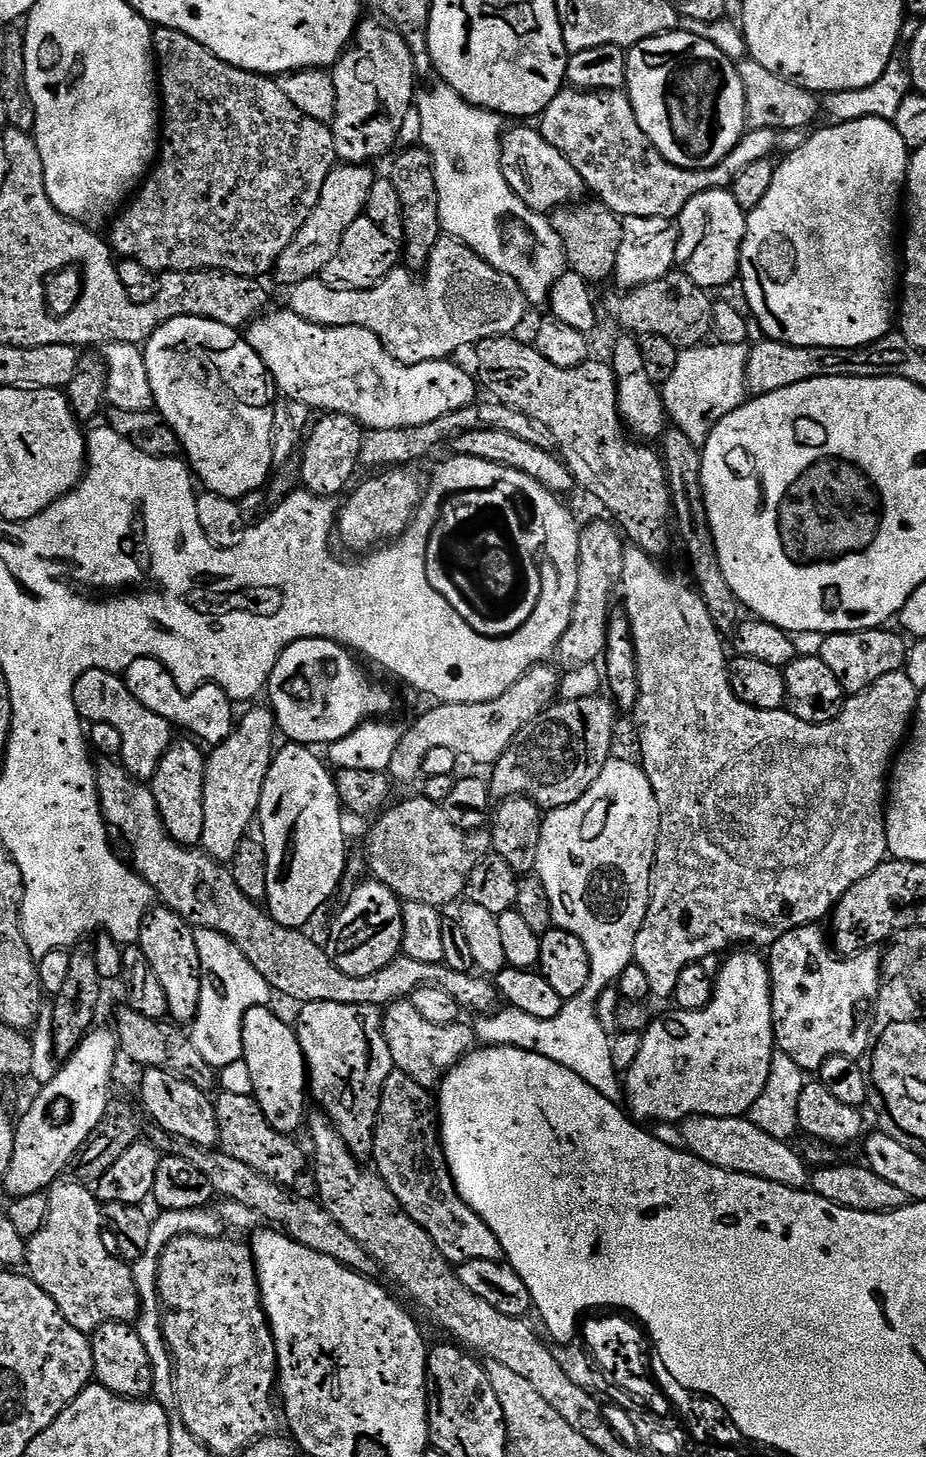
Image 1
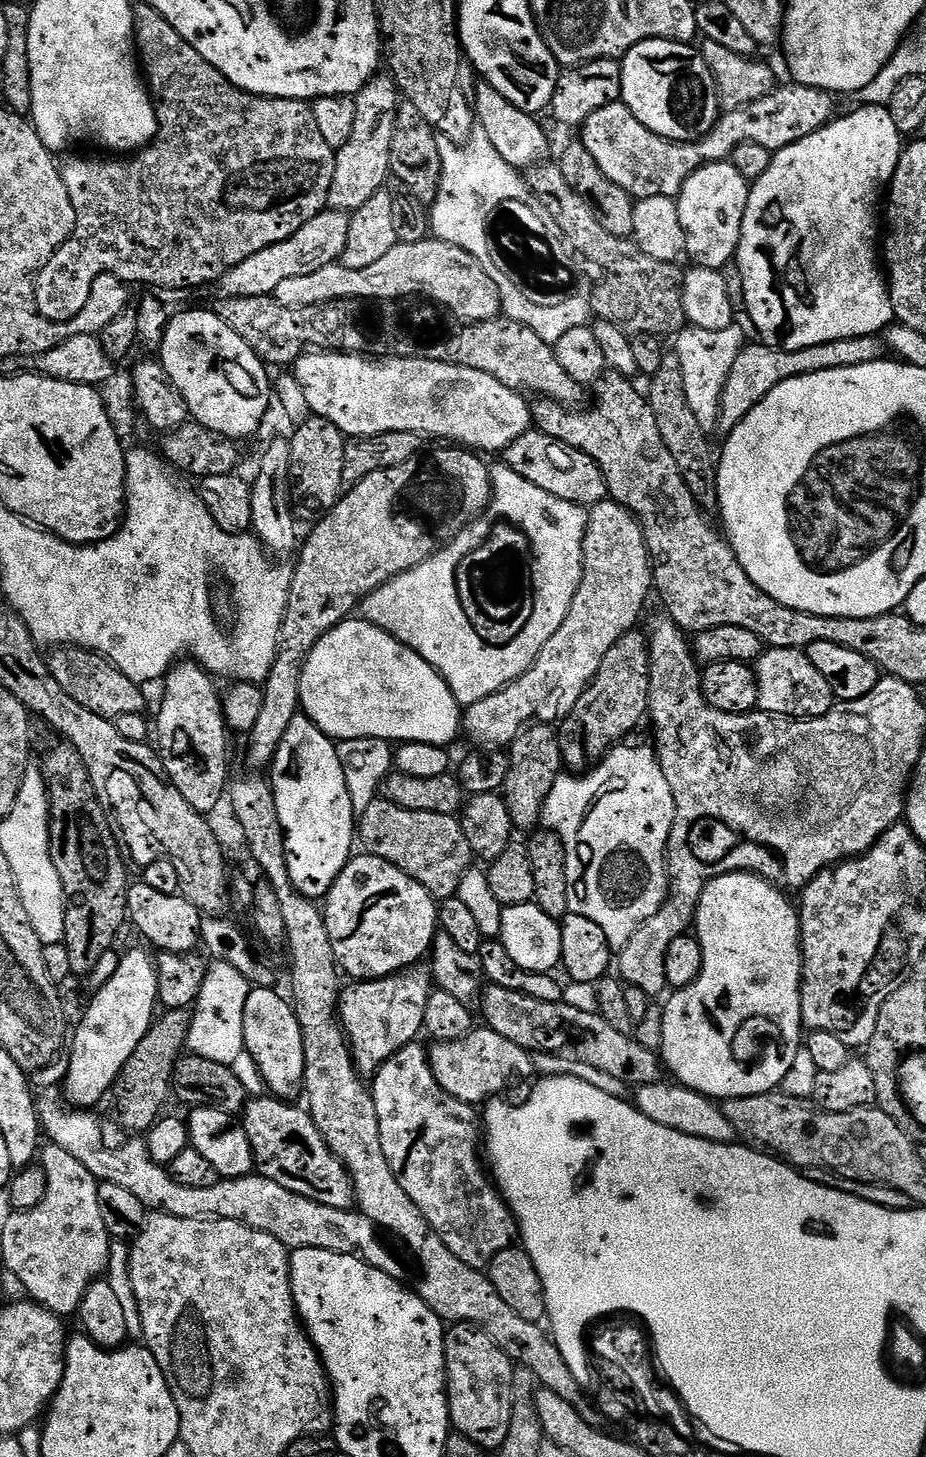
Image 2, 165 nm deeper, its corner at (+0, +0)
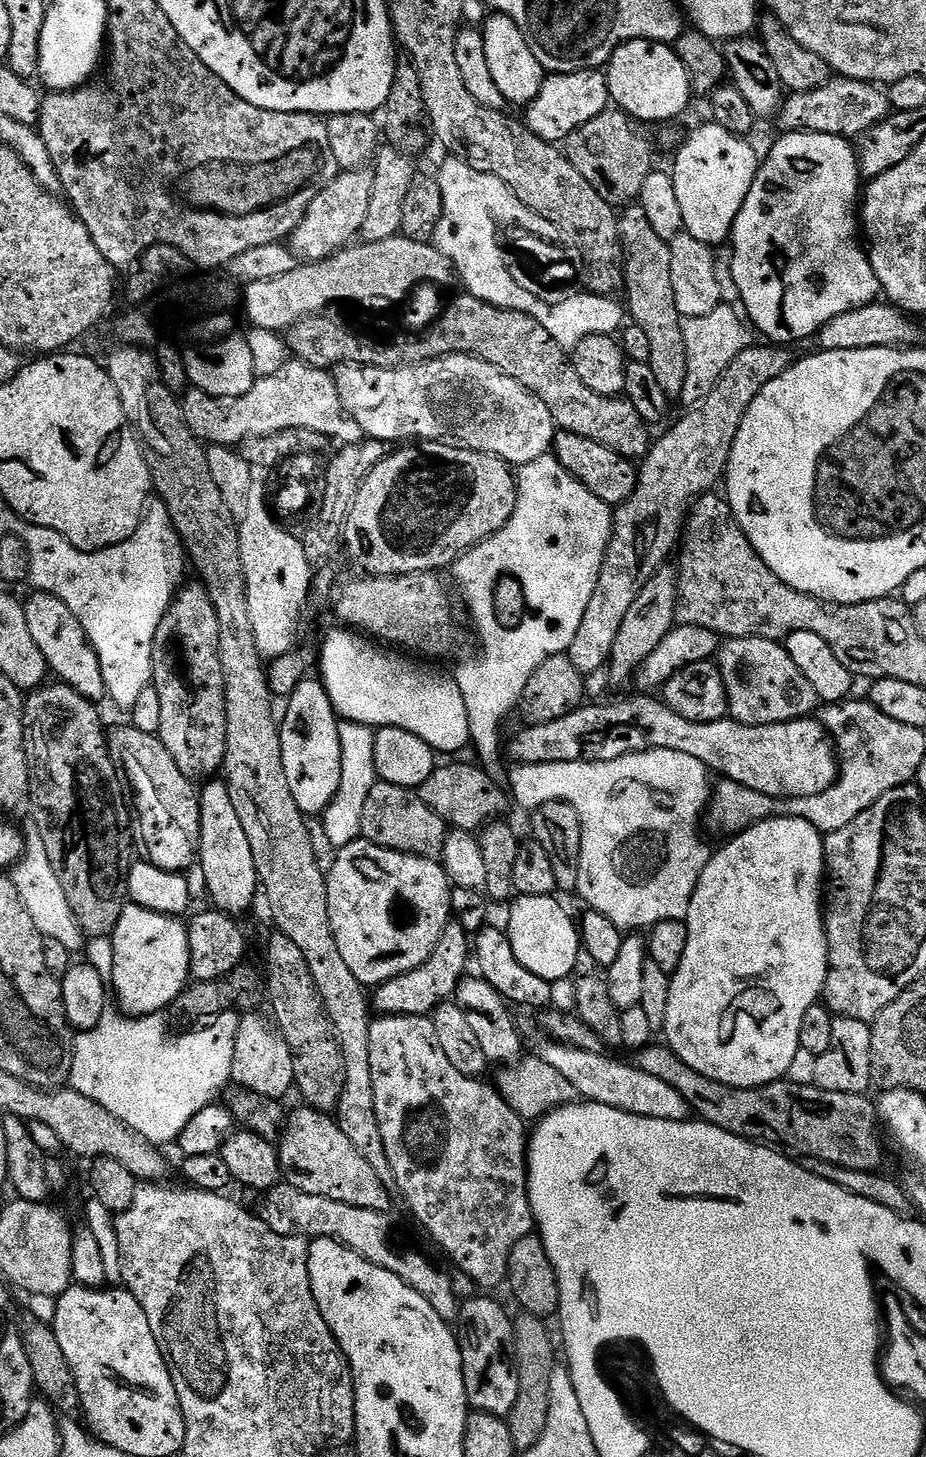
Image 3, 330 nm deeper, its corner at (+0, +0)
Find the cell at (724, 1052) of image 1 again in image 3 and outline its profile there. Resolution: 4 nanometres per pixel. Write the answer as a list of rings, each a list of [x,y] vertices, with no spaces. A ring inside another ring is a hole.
[[[772,816],[769,820],[758,822],[754,826],[750,826],[744,832],[737,832],[731,837],[732,840],[725,848],[720,848],[711,853],[708,858],[708,864],[702,870],[702,878],[698,878],[698,886],[694,890],[694,894],[690,898],[690,910],[686,917],[688,926],[688,937],[686,938],[686,954],[682,954],[682,966],[678,966],[676,972],[671,973],[672,985],[670,986],[670,1002],[666,1006],[666,1022],[662,1033],[663,1039],[666,1041],[667,1047],[671,1048],[674,1054],[678,1054],[678,1058],[682,1058],[682,1062],[686,1062],[686,1066],[690,1066],[690,1070],[698,1070],[698,1074],[702,1074],[706,1078],[714,1078],[714,1082],[722,1082],[726,1086],[734,1086],[735,1088],[760,1088],[763,1084],[772,1084],[778,1079],[787,1077],[790,1070],[790,1062],[794,1062],[794,1054],[798,1054],[800,1049],[800,1035],[802,1034],[802,1018],[806,1015],[806,1010],[810,1010],[810,1006],[814,1006],[823,997],[824,983],[828,977],[828,939],[826,938],[826,930],[824,929],[824,906],[822,901],[826,896],[826,869],[824,867],[824,836],[812,825],[808,820],[803,820],[800,816]]]

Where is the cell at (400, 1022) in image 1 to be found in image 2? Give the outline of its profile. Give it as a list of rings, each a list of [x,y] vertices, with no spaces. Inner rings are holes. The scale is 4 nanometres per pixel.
[[[487,1026],[473,1027],[462,1038],[457,1040],[441,1040],[433,1043],[427,1049],[430,1070],[438,1086],[446,1090],[458,1102],[466,1102],[473,1106],[483,1105],[485,1102],[499,1097],[500,1091],[511,1080],[520,1080],[532,1072],[533,1057],[522,1046],[514,1046],[502,1034],[490,1030]]]

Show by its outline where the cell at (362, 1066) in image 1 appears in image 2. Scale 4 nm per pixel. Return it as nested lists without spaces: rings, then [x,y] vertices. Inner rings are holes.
[[[413,966],[394,976],[381,976],[378,980],[352,982],[340,994],[340,1025],[348,1037],[348,1046],[352,1049],[352,1060],[356,1071],[361,1074],[375,1074],[407,1044],[424,1032],[426,1002],[434,983],[427,967]]]

